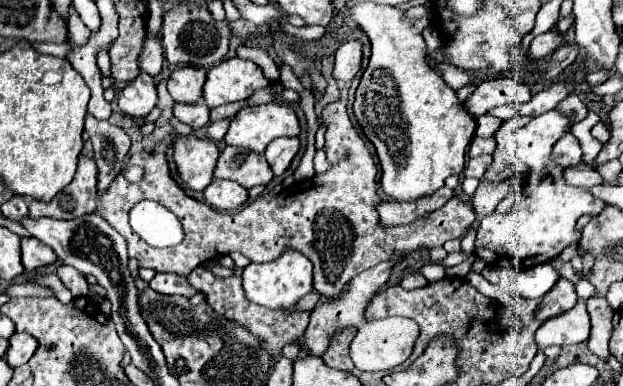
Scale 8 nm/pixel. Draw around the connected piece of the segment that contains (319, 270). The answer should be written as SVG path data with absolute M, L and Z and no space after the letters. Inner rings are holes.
M340 99L328 104L322 112L322 121L327 125L326 159L334 163L324 175L294 183L277 195L260 195L238 213L220 213L210 205L188 197L184 189L178 187L168 171L170 167L164 153L142 151L134 153L128 159L128 165L142 165L146 169L144 179L140 183L128 183L120 173L100 195L100 215L126 237L128 255L138 261L138 267L148 267L158 273L172 271L188 275L204 261L232 251L240 251L254 263L268 263L278 259L284 251L294 249L304 253L314 263L314 289L328 299L340 297L346 283L360 271L392 259L394 255L408 255L422 247L442 247L448 239L460 237L466 227L476 223L472 203L452 197L440 209L416 219L414 223L404 227L382 227L376 211L376 205L382 201L376 193L376 165L364 141L352 127L346 106L347 100ZM138 199L156 201L172 211L182 223L184 241L166 249L156 249L142 241L128 223L128 213Z

